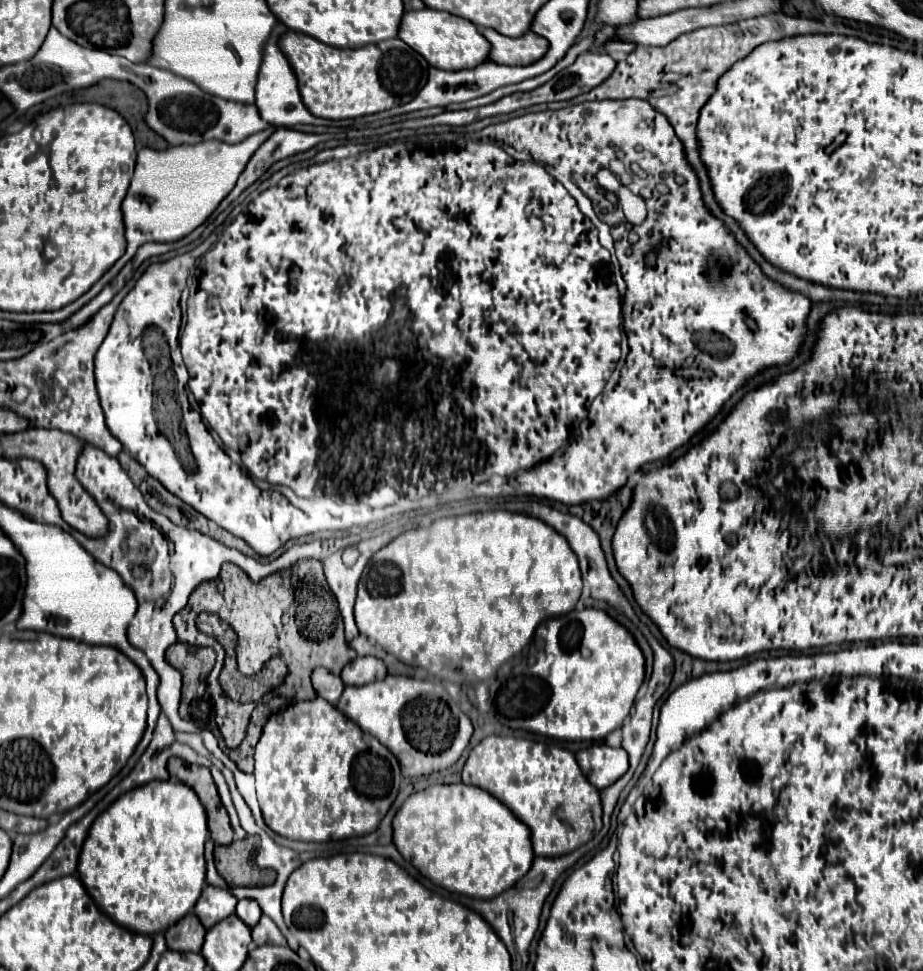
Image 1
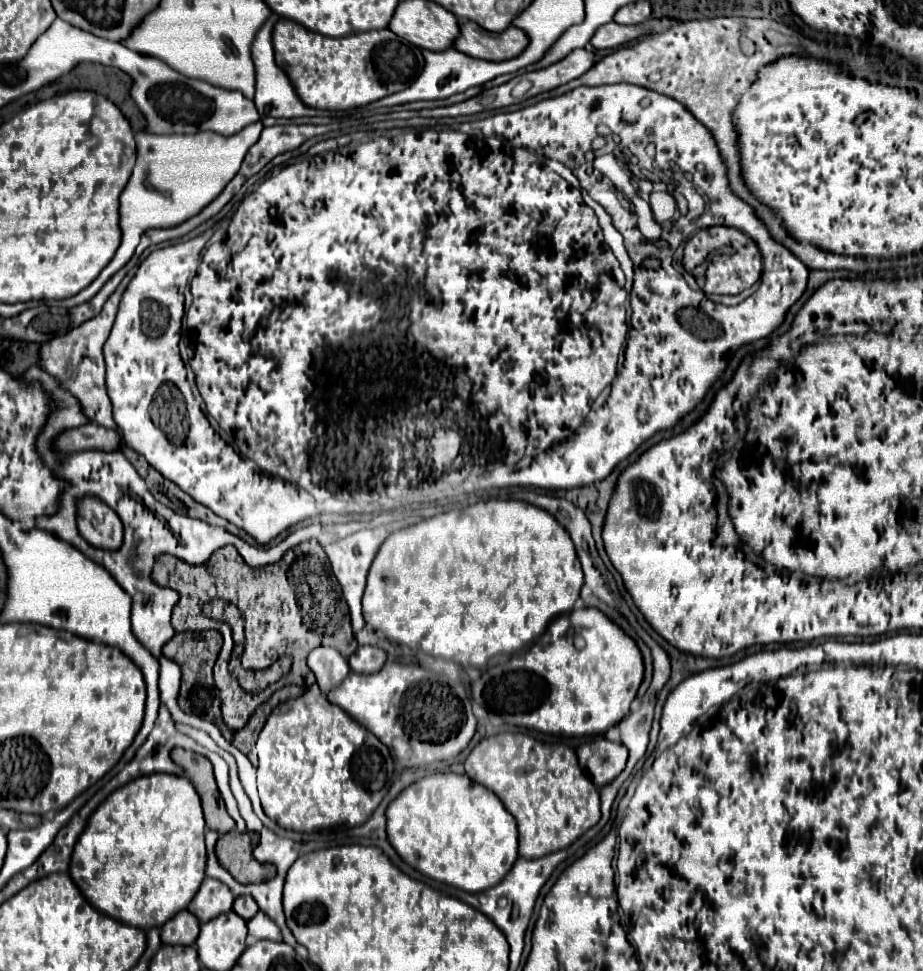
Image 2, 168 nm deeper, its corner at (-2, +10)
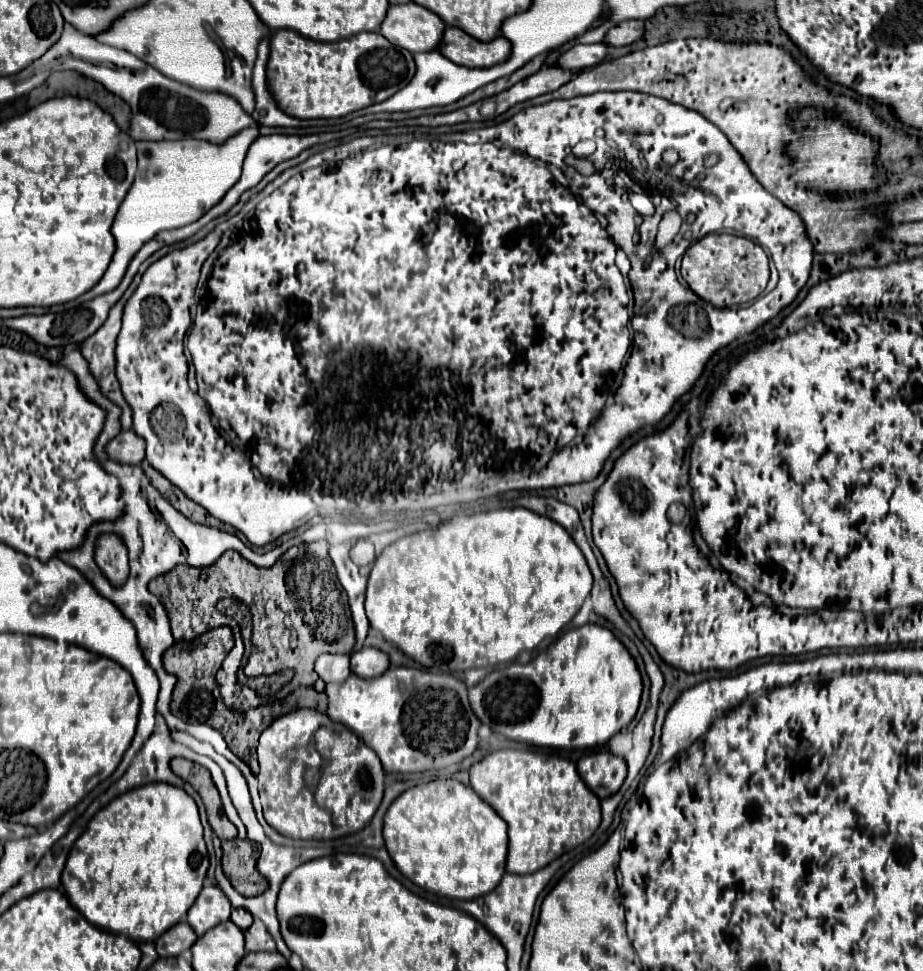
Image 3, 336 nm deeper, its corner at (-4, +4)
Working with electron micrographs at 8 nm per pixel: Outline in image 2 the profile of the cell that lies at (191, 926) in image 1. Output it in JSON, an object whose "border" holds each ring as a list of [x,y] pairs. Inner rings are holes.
{"border":[[[180,910],[174,918],[170,918],[162,926],[162,942],[164,944],[194,944],[200,932],[200,920],[188,912]]]}

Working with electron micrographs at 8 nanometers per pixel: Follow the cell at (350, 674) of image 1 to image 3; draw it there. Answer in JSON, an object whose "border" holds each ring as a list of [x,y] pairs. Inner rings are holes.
{"border":[[[362,648],[350,656],[350,668],[360,678],[382,676],[388,668],[388,656],[378,648]]]}

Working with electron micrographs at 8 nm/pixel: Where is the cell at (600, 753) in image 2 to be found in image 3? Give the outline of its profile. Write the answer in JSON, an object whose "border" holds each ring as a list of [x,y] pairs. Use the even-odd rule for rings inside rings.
{"border":[[[610,752],[588,754],[578,760],[578,774],[586,786],[602,800],[620,790],[626,778],[626,762]]]}

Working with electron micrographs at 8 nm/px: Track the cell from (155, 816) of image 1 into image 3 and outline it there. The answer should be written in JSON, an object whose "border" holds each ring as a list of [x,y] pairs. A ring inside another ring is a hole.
{"border":[[[158,782],[128,790],[96,812],[70,850],[62,890],[96,928],[146,942],[186,916],[206,872],[208,852],[196,802],[182,788]]]}

